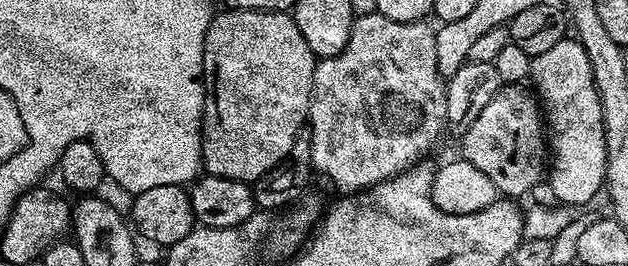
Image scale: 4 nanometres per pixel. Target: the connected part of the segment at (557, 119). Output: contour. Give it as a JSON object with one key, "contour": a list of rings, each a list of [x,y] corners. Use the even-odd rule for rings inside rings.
{"contour":[[[573,37],[561,39],[547,53],[532,56],[532,61],[529,79],[543,104],[547,151],[551,156],[548,183],[555,189],[558,204],[584,208],[605,187],[605,126],[591,61],[587,61],[583,45]]]}

